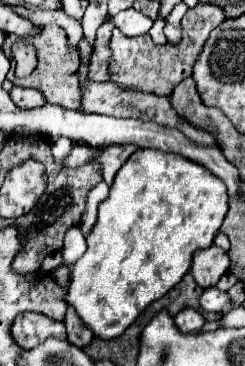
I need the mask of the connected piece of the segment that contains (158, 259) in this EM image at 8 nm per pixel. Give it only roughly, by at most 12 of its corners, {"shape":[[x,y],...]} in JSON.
{"shape":[[136,149],[66,301],[114,339],[228,211],[204,165]]}

